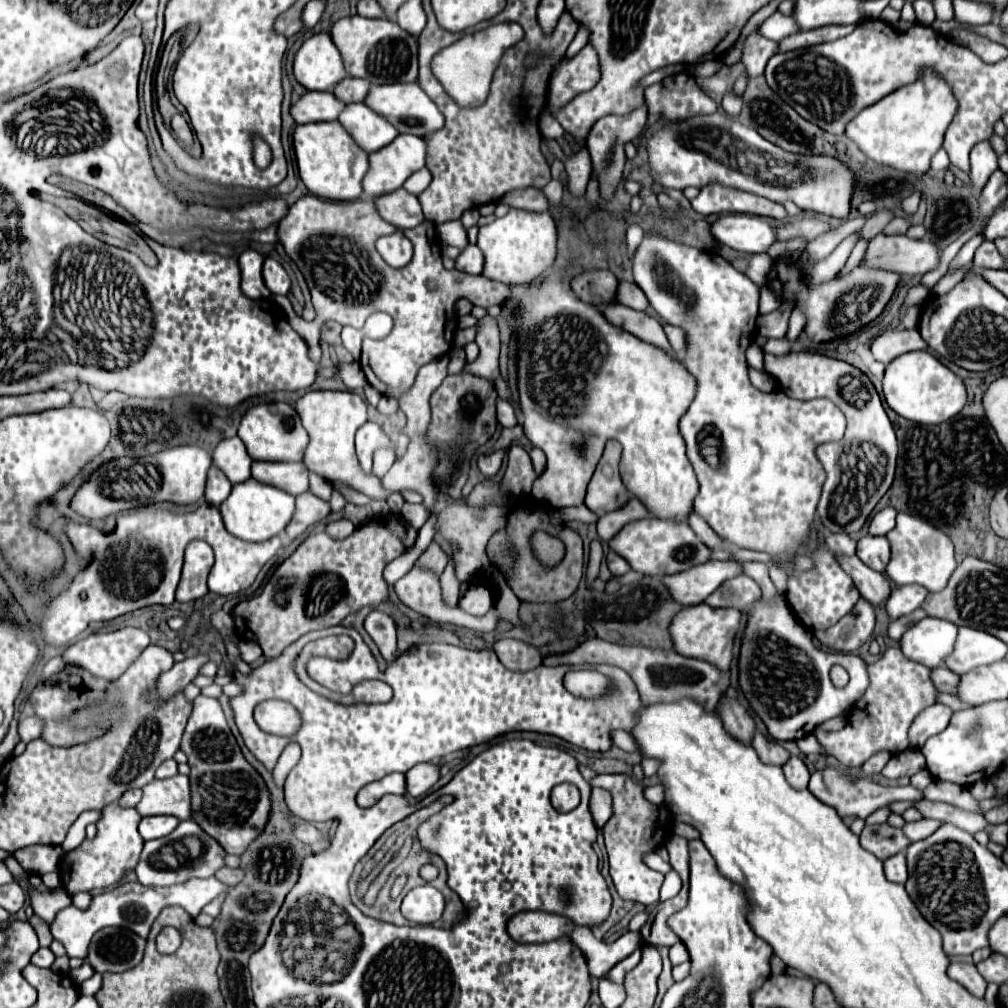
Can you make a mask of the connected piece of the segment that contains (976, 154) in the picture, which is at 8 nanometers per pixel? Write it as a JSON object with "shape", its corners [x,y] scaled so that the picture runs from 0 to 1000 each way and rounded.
{"shape":[[[973,140],[963,148],[963,180],[965,180],[965,193],[969,193],[969,188],[975,188],[981,174],[989,168],[989,152],[985,150],[981,140]]]}

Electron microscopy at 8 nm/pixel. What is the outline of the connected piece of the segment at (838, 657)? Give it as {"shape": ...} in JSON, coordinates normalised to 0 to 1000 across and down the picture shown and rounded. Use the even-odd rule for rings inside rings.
{"shape":[[[771,590],[771,596],[753,594],[751,600],[743,604],[731,664],[739,693],[769,735],[797,733],[816,715],[842,709],[848,695],[858,688],[858,682],[862,682],[858,656],[846,648],[818,648],[811,644],[805,628],[787,612],[777,590]],[[830,658],[836,660],[844,672],[838,684],[828,684],[822,674],[822,664]]]}

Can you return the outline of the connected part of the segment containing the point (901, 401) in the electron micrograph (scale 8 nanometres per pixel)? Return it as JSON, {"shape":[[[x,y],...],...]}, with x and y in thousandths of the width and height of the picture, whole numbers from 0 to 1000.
{"shape":[[[904,348],[886,356],[878,366],[876,392],[890,412],[916,422],[932,422],[934,418],[947,414],[959,398],[953,374],[930,358],[922,348]]]}

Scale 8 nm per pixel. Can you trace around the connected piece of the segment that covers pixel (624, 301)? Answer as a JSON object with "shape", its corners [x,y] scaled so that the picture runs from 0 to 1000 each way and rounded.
{"shape":[[[614,279],[612,285],[612,299],[620,305],[632,307],[632,309],[640,309],[644,299],[640,295],[640,291],[634,287],[634,283],[630,283],[628,279]]]}

